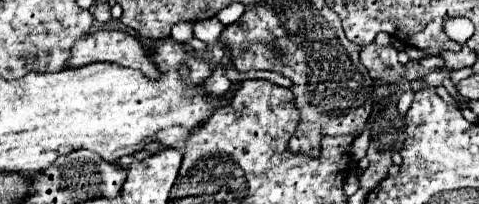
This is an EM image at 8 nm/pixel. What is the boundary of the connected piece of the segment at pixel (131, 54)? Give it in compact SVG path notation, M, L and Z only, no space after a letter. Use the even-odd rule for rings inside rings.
M95 31L73 45L69 67L81 67L95 61L109 61L123 67L139 69L149 79L157 79L159 75L155 65L145 55L143 45L123 31Z

